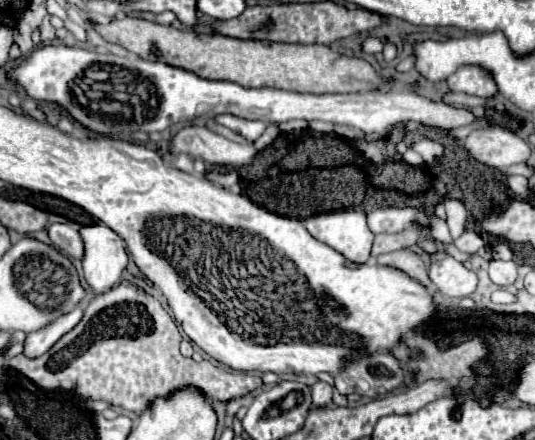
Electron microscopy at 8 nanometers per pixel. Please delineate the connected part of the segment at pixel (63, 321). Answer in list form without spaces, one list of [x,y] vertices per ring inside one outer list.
[[[76,306],[72,312],[56,318],[54,322],[50,322],[48,326],[28,334],[26,338],[26,348],[24,348],[24,354],[28,358],[38,358],[42,356],[44,352],[48,352],[64,334],[68,334],[70,330],[74,330],[74,326],[82,320],[84,316],[84,306]]]

